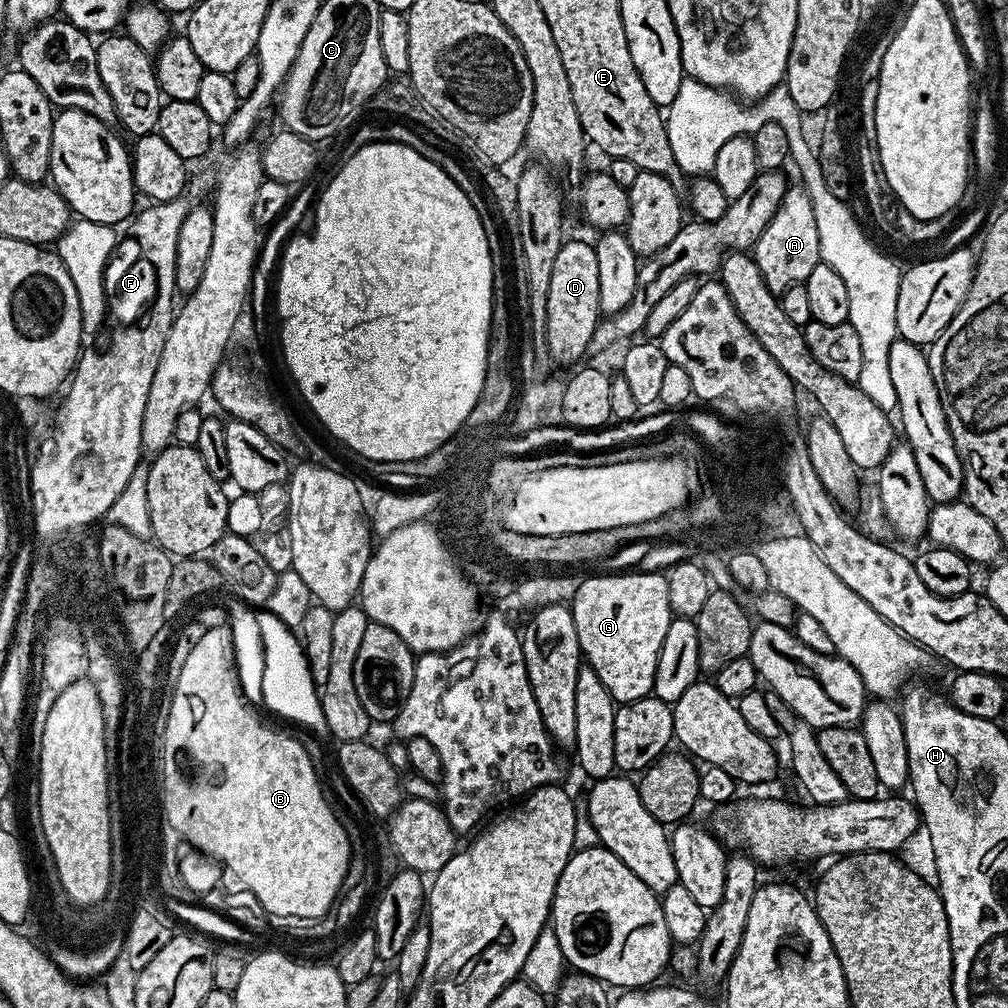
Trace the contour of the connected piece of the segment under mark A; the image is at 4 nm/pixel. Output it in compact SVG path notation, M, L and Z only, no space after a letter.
M789 187L774 218L770 218L770 226L766 226L766 230L762 230L762 238L758 238L754 259L766 286L775 294L790 290L790 286L795 284L803 284L806 278L810 278L810 270L821 264L817 223L804 187Z

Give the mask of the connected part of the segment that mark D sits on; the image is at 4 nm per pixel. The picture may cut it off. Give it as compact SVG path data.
M572 238L565 239L563 246L558 250L558 258L554 258L554 274L550 274L550 294L546 294L546 330L542 334L543 339L548 339L546 344L546 351L552 355L556 362L568 364L571 360L580 360L583 356L586 356L588 347L592 341L592 335L596 329L596 325L600 323L602 319L602 313L600 311L600 302L598 294L598 254L595 247L591 243L588 244L584 240L572 240Z

